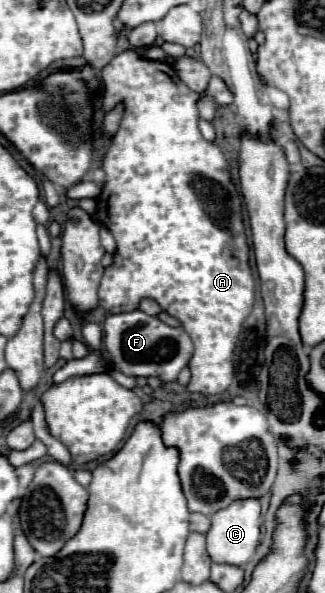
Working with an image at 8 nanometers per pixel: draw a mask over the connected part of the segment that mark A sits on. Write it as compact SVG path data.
M127 49L123 53L115 55L115 59L101 71L101 83L103 83L103 109L111 111L111 107L115 107L115 103L125 103L125 113L123 113L119 131L113 137L109 151L105 153L103 169L107 173L107 181L105 181L103 191L97 197L97 217L111 231L111 235L117 241L117 251L115 251L113 263L109 267L105 267L105 275L103 275L103 281L101 281L101 287L99 287L99 305L107 313L129 313L129 311L139 309L141 299L155 299L161 305L163 311L167 311L169 315L177 317L183 323L183 329L187 331L187 335L191 337L191 341L195 345L195 353L193 353L193 359L189 363L191 381L187 385L187 391L203 393L203 395L219 395L233 381L235 343L239 339L241 325L247 319L247 315L251 313L251 307L253 307L253 301L255 301L255 281L253 281L253 273L251 273L251 267L249 267L249 245L247 245L243 217L241 217L241 199L239 199L239 193L237 193L235 185L231 183L227 159L225 159L221 147L207 141L197 127L197 119L199 119L197 99L201 95L191 91L179 79L179 75L175 73L175 69L171 65L161 63L161 61L141 59L133 49Z

